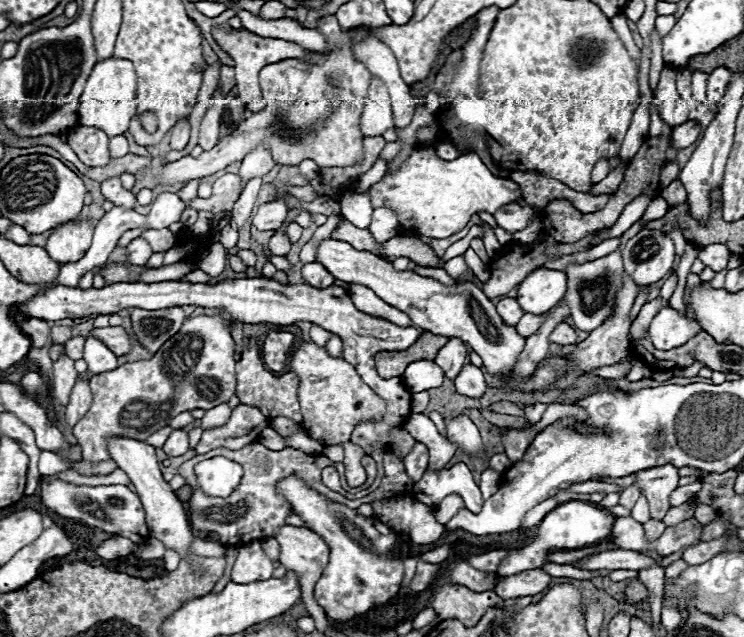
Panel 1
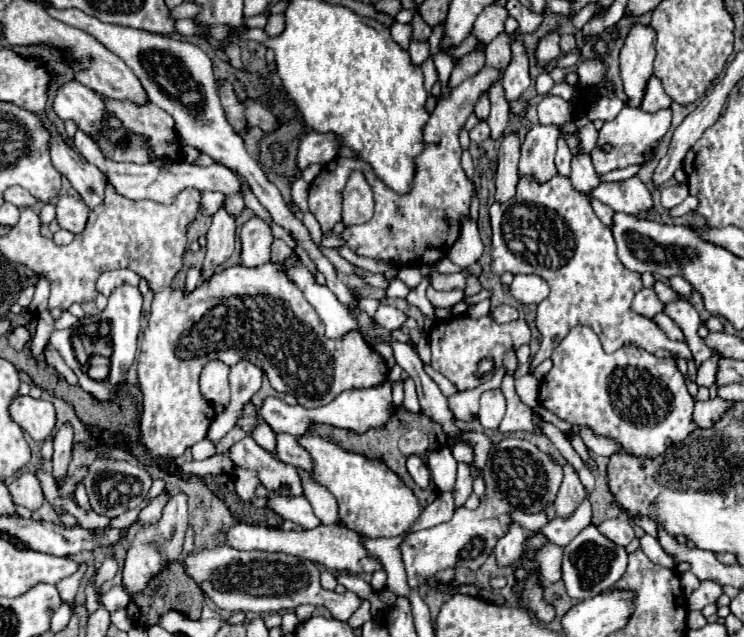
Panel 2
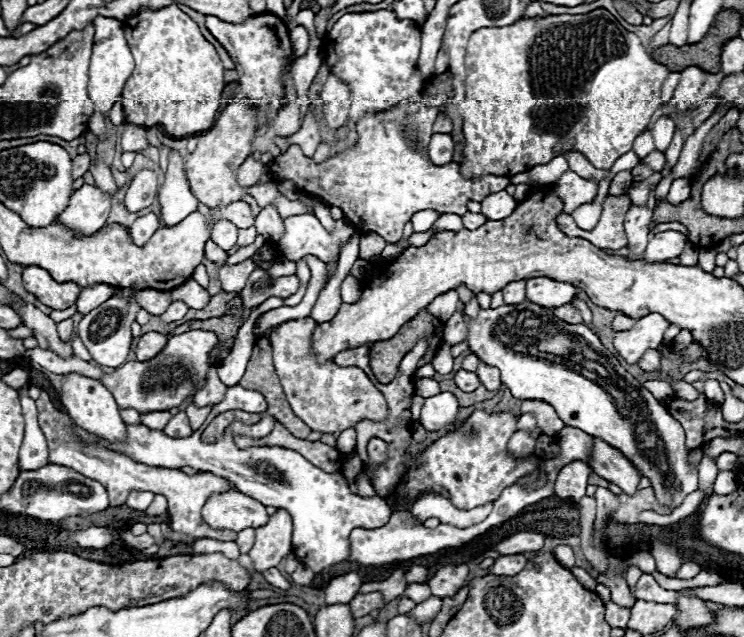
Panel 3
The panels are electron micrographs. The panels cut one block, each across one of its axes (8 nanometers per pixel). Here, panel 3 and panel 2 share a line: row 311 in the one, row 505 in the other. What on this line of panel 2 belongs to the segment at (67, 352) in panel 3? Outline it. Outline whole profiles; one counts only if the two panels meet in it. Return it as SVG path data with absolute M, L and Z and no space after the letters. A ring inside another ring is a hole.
M24 472L20 478L12 480L8 484L8 490L10 490L14 504L18 504L18 506L36 510L42 504L42 488L40 488L38 478L32 472Z

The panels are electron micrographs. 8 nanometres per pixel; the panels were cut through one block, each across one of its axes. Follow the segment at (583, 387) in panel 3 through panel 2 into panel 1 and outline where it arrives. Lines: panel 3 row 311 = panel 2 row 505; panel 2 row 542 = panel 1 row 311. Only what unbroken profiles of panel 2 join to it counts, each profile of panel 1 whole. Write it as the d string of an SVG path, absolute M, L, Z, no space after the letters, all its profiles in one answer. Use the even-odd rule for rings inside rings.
M332 238L320 242L316 252L316 262L328 268L328 272L332 272L336 280L370 288L386 304L408 314L414 326L432 334L458 338L464 344L472 346L472 350L484 360L484 368L490 374L508 374L518 360L518 354L524 348L526 338L522 338L516 332L516 328L510 328L502 322L492 300L488 300L484 292L474 284L448 288L436 282L434 278L426 278L416 272L406 272L406 270L398 272L384 258L378 258L364 250L356 250L348 242L332 240Z

